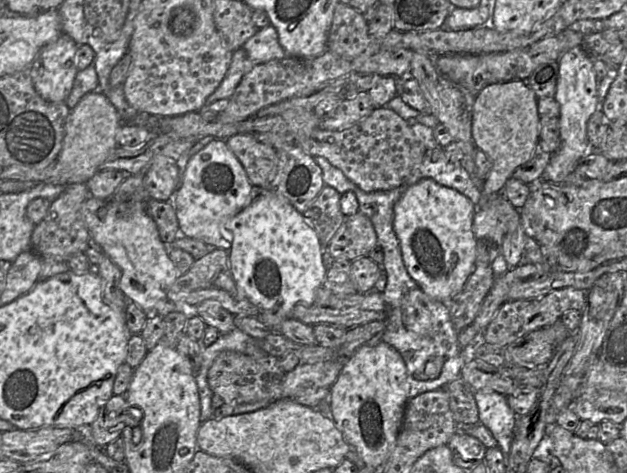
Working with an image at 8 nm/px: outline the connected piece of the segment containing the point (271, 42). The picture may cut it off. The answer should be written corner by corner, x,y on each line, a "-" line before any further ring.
271,24
258,30
244,45
233,52
228,71
217,89
207,98
203,107
215,101
229,99
242,78
255,66
287,56
281,47
278,33

